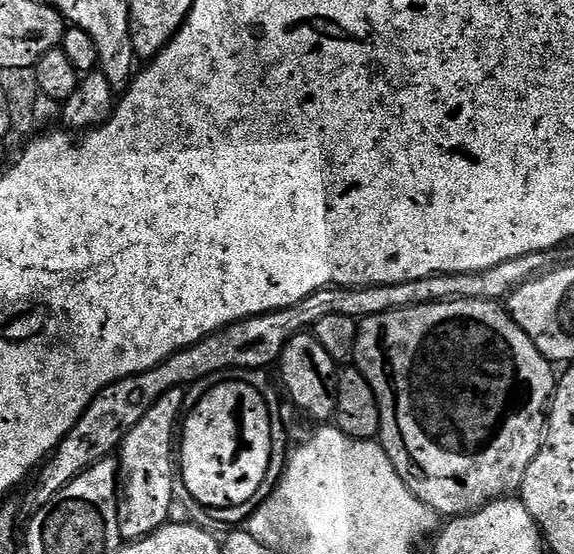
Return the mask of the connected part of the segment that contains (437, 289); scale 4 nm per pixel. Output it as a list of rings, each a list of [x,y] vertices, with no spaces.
[[[547,252],[526,254],[513,260],[505,260],[497,264],[497,268],[489,268],[485,272],[434,274],[421,280],[409,280],[388,286],[326,286],[305,296],[305,300],[297,300],[297,304],[289,308],[234,322],[232,326],[203,338],[197,344],[170,354],[165,361],[151,370],[130,374],[127,378],[106,386],[92,400],[89,408],[83,410],[81,420],[73,424],[73,428],[59,442],[59,447],[51,453],[51,457],[42,463],[38,471],[39,483],[31,490],[26,513],[36,514],[45,504],[49,504],[49,500],[53,500],[53,496],[57,496],[57,492],[61,492],[61,488],[65,488],[78,474],[85,472],[85,468],[97,464],[103,458],[112,457],[123,445],[127,432],[141,424],[145,412],[149,412],[149,408],[153,408],[153,404],[157,404],[157,400],[165,396],[165,392],[187,388],[190,382],[199,382],[202,378],[210,379],[211,374],[218,370],[250,372],[274,367],[290,338],[313,328],[317,320],[325,320],[325,316],[345,316],[362,320],[390,310],[404,310],[410,306],[446,302],[453,298],[476,298],[482,302],[506,299],[521,284],[552,269],[551,257]]]

